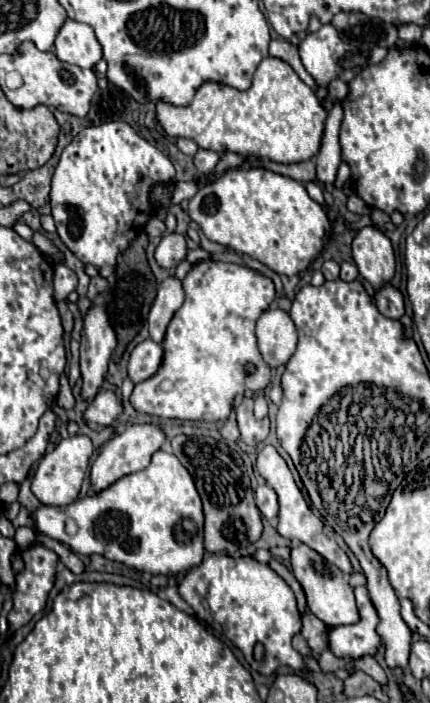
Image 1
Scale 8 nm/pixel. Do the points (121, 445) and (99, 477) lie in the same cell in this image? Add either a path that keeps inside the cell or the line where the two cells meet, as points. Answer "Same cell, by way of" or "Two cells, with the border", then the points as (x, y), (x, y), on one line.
Same cell, by way of (106, 461)

